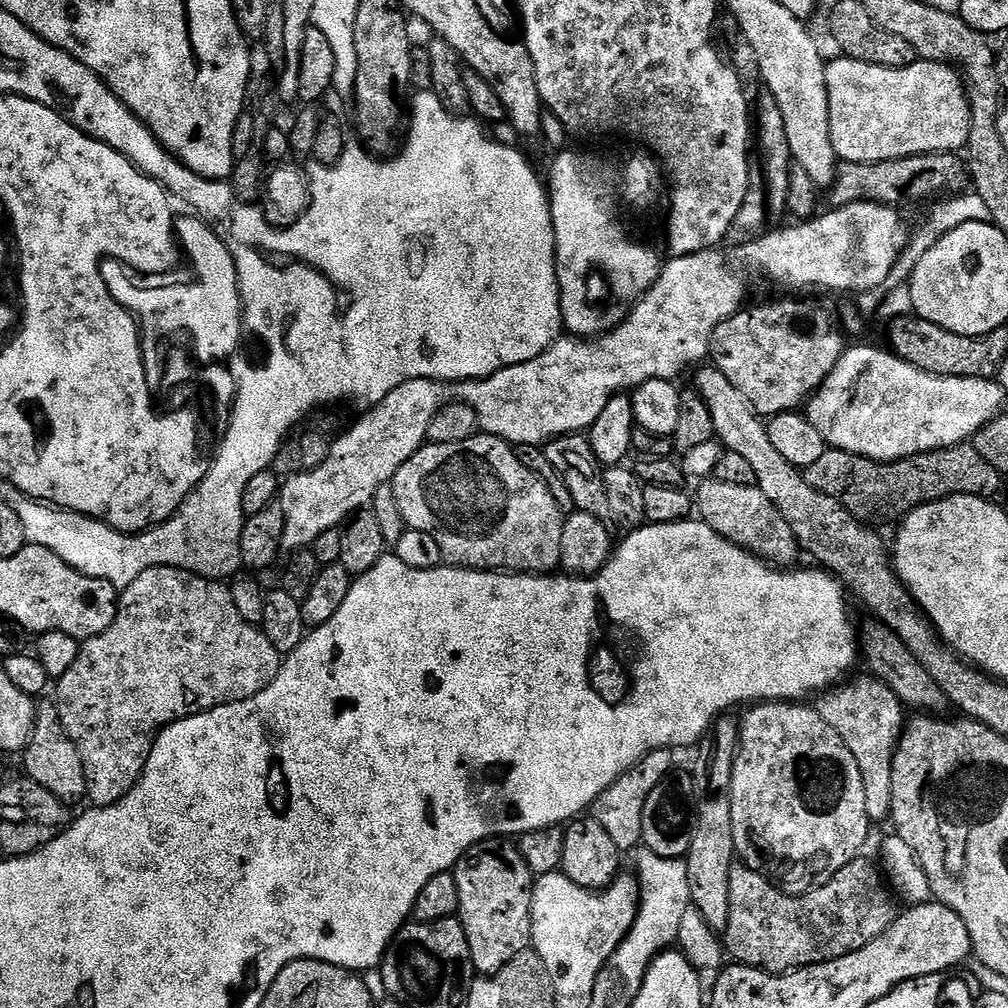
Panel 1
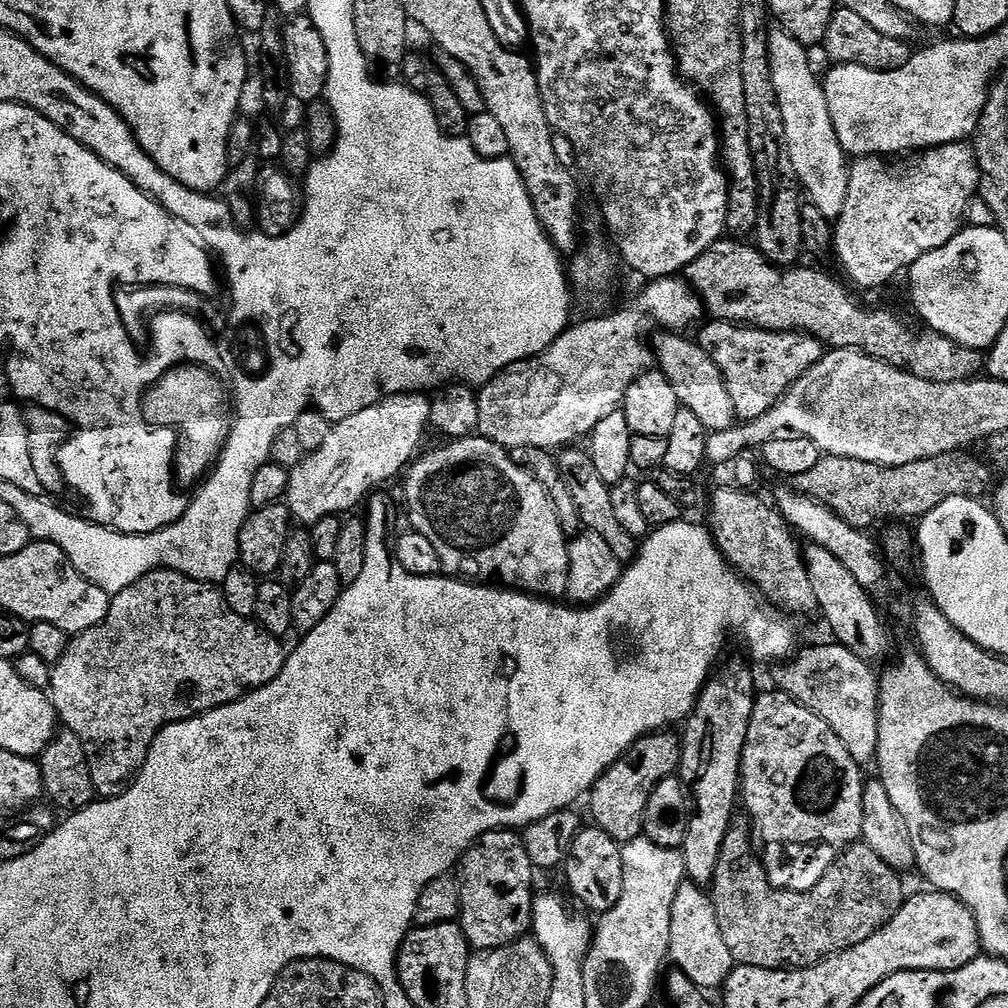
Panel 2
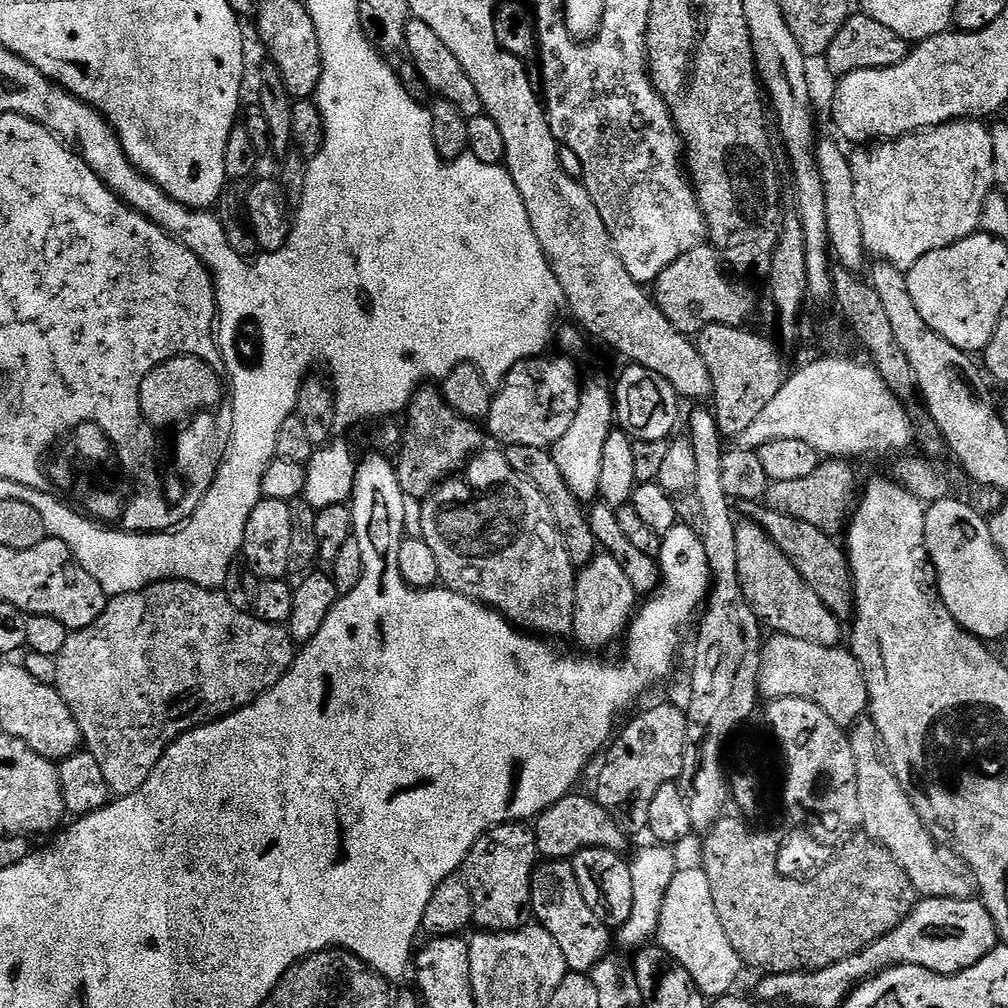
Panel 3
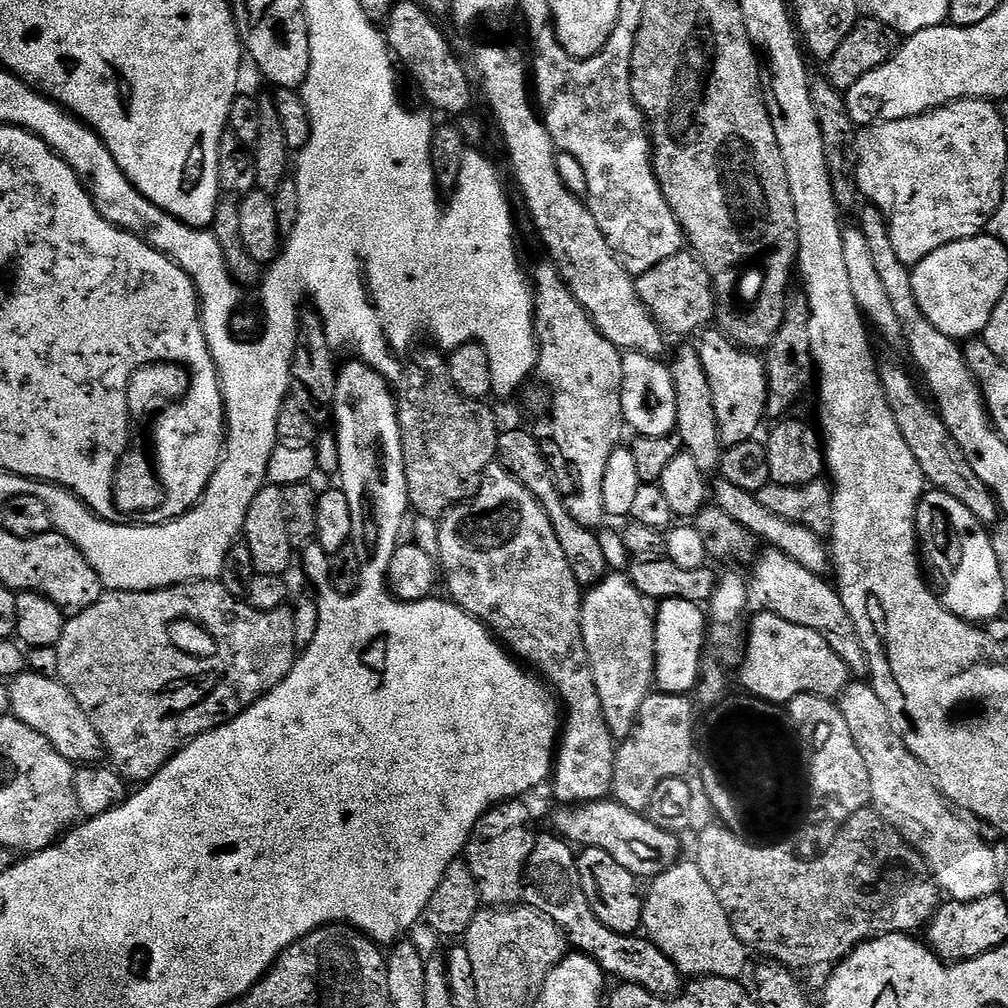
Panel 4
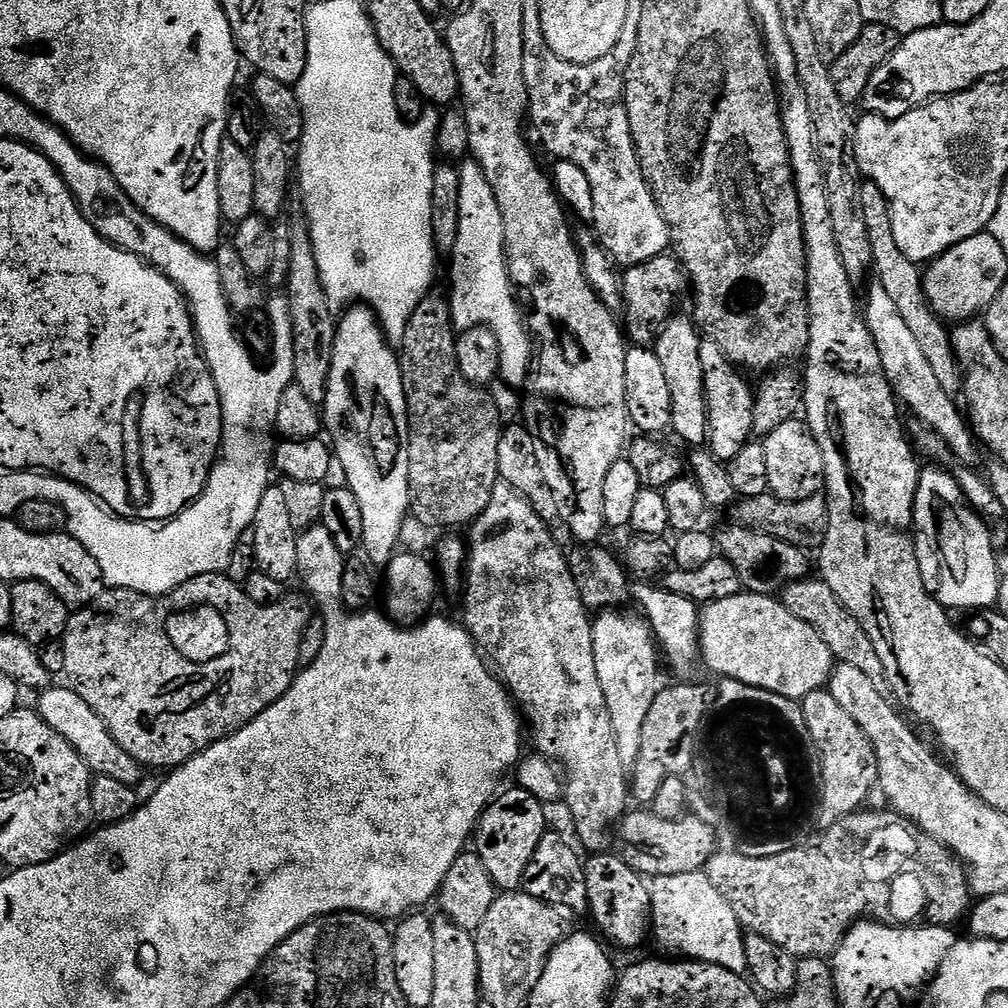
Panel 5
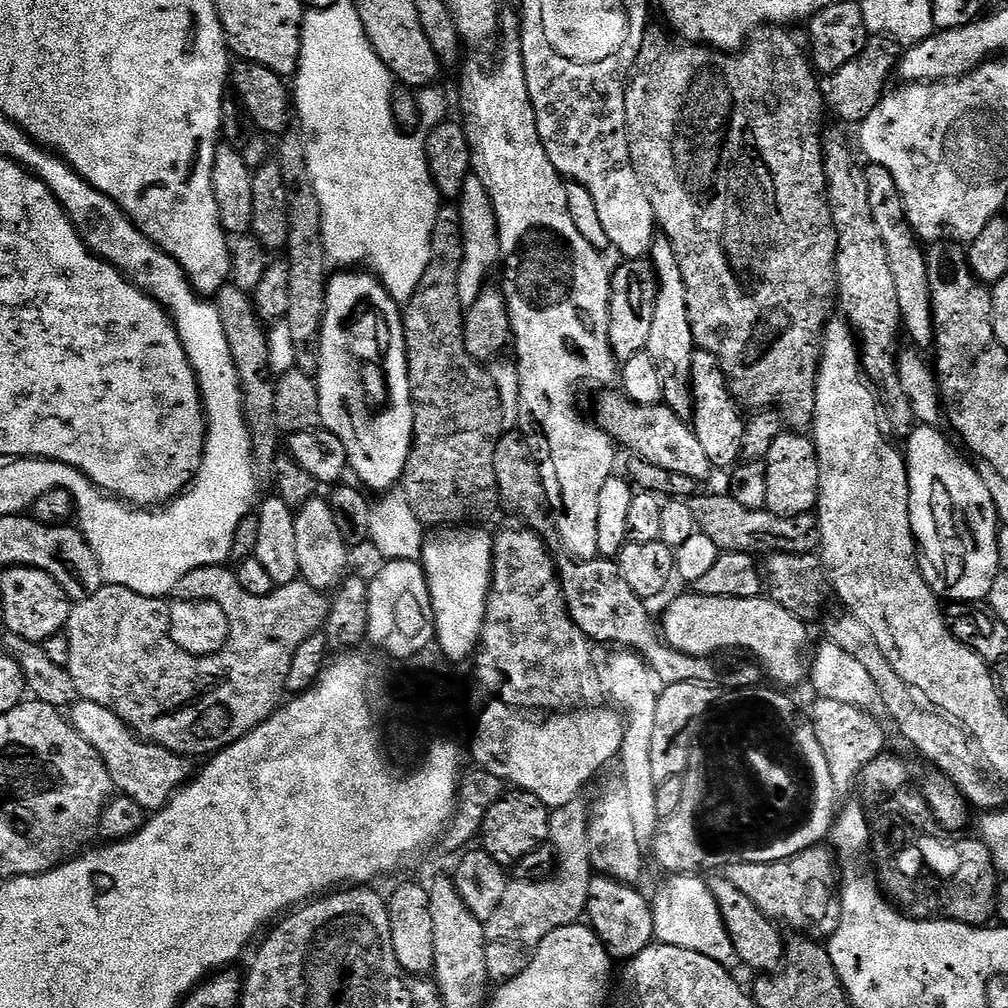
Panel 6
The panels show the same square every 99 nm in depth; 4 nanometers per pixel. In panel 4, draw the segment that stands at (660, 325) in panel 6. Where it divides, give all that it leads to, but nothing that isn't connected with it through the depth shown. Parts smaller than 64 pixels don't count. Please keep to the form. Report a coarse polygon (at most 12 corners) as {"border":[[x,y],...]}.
{"border":[[688,342],[670,364],[675,435],[703,472],[722,445],[710,378]]}

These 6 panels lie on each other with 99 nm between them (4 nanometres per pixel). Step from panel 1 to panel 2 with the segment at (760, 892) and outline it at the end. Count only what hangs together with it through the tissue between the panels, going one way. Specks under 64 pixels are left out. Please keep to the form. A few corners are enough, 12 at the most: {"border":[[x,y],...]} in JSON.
{"border":[[749,825],[710,888],[736,964],[806,968],[866,942],[904,905],[863,842],[818,886],[768,881]]}

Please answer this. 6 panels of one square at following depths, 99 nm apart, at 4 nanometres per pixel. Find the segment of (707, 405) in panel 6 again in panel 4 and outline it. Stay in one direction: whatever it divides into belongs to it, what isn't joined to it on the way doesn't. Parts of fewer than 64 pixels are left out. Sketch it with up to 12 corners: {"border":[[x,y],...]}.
{"border":[[716,326],[698,339],[720,443],[765,423],[765,361]]}

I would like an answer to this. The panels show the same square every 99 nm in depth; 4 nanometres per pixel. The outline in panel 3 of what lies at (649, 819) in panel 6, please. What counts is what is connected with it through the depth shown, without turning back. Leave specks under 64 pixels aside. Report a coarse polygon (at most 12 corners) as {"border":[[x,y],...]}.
{"border":[[618,558],[576,573],[574,640],[596,650],[627,633],[638,593]]}

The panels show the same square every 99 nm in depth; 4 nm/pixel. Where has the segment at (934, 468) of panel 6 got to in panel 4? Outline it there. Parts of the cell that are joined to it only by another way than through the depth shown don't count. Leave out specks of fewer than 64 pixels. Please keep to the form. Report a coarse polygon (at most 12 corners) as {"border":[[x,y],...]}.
{"border":[[925,491],[919,539],[940,552],[944,607],[987,622],[1006,590],[989,529]]}

